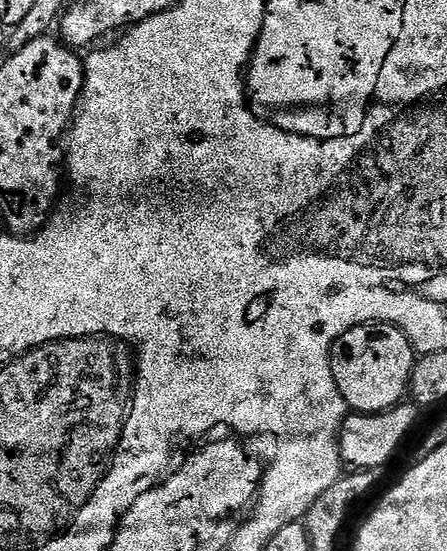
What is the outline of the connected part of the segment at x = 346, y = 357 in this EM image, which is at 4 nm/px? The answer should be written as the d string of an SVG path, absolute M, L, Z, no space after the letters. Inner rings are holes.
M361 323L334 342L330 351L336 389L354 413L390 411L407 398L416 352L405 333L392 323Z

